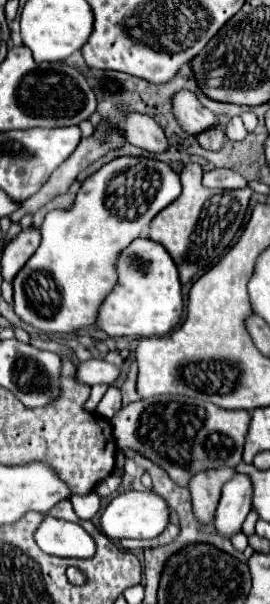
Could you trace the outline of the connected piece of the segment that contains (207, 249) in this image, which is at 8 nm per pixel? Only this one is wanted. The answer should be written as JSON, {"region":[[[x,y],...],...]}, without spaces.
{"region":[[[188,163],[182,169],[180,179],[182,195],[150,221],[150,239],[166,247],[178,267],[180,281],[188,283],[192,277],[196,277],[196,273],[212,269],[228,253],[236,233],[244,223],[254,191],[250,187],[222,193],[208,189],[202,185],[202,167],[198,163]]]}

